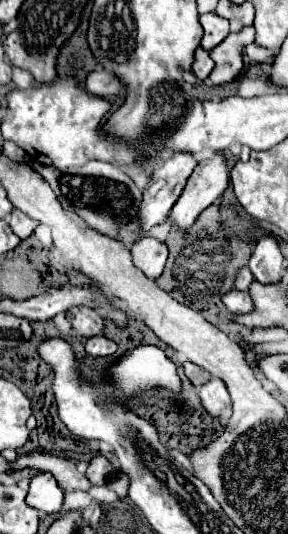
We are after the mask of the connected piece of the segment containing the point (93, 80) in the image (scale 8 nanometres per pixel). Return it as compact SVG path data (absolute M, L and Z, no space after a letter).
M105 69L91 71L85 79L85 91L97 97L111 97L121 91L121 83L113 77L113 73L107 73Z

